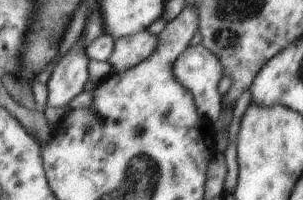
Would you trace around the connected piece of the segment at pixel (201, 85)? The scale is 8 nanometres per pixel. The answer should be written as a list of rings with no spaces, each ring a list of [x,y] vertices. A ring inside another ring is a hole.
[[[202,44],[191,46],[179,55],[173,73],[177,81],[193,93],[203,114],[219,121],[223,111],[219,81],[224,76],[219,57]]]

